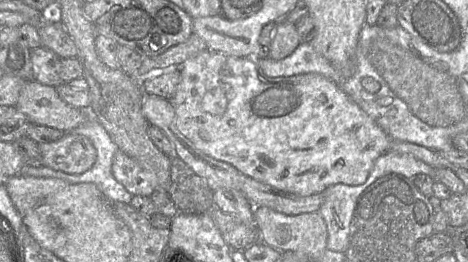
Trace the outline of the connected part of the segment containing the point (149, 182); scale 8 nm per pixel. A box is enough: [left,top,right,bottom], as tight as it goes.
[112,150,158,197]

